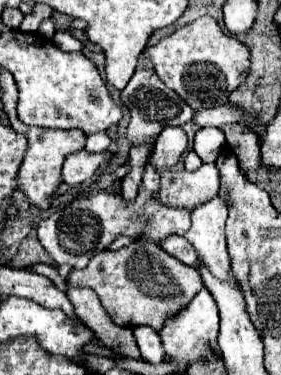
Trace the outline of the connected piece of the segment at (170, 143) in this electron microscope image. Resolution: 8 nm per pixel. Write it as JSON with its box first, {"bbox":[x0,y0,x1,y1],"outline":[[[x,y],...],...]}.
{"bbox":[153,128,187,168],"outline":[[[165,128],[161,140],[155,142],[153,166],[155,168],[173,168],[187,150],[187,134],[183,128]]]}

